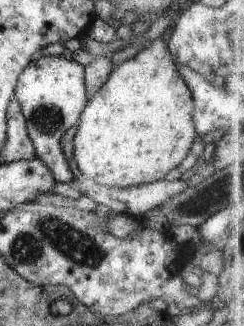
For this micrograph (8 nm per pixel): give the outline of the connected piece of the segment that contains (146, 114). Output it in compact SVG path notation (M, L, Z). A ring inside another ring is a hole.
M158 38L135 58L116 65L110 77L89 98L73 139L73 158L82 178L104 187L129 188L160 181L191 152L197 133L193 122L193 99L164 40Z

